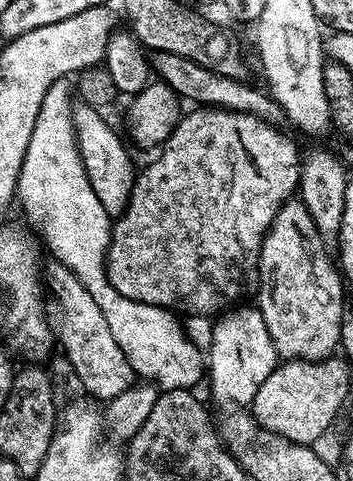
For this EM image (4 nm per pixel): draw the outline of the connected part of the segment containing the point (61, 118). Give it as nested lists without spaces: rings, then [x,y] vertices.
[[[69,82],[54,83],[40,105],[32,137],[24,153],[24,165],[18,174],[17,202],[35,229],[42,234],[41,242],[57,262],[76,273],[80,285],[92,293],[92,301],[100,305],[116,345],[124,353],[135,376],[149,381],[162,391],[194,389],[204,379],[204,355],[192,340],[186,339],[182,327],[164,307],[137,303],[112,289],[106,276],[106,251],[112,238],[112,216],[100,205],[92,184],[86,176],[82,155],[74,141],[74,126],[70,120],[72,87]]]

